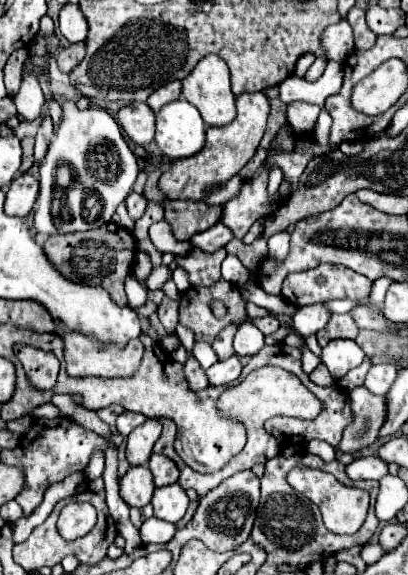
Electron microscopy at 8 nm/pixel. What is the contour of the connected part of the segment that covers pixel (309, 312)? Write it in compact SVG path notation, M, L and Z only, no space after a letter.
M311 303L311 305L303 305L301 309L295 311L293 321L295 321L295 329L299 331L301 337L307 337L311 333L317 333L319 329L323 329L327 325L327 321L331 319L331 311L327 307L327 303Z

